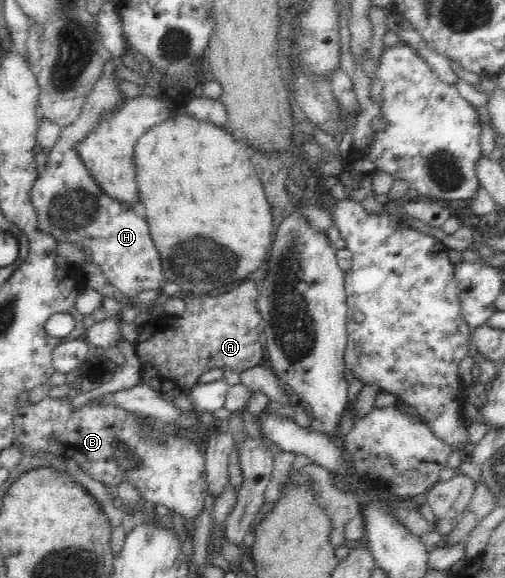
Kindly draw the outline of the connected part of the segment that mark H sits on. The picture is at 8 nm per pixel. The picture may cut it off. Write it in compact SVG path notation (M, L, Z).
M106 69L87 96L80 116L60 131L59 139L47 149L48 160L44 170L37 173L31 185L31 204L35 208L38 231L47 233L57 244L74 244L97 265L104 276L121 294L137 299L142 292L159 291L166 283L162 273L161 257L153 244L150 230L140 209L123 204L107 195L87 171L73 145L81 141L99 121L103 111L123 103L123 95L115 90L117 77Z

